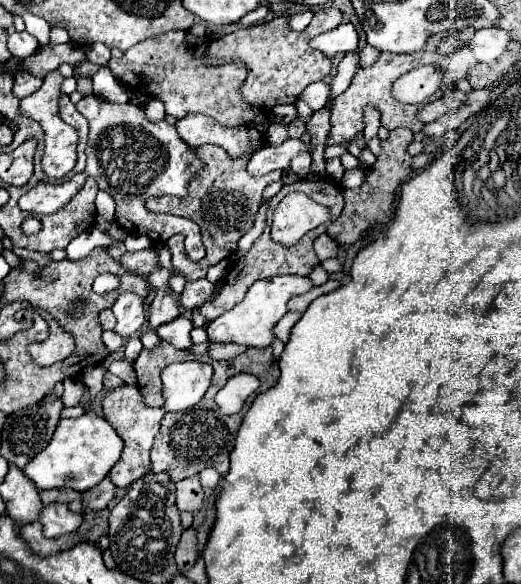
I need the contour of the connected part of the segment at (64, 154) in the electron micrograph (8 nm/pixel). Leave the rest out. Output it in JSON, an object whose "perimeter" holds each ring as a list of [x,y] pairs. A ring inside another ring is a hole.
{"perimeter":[[[54,70],[50,74],[46,74],[44,84],[30,96],[20,100],[20,108],[18,112],[30,120],[36,120],[42,130],[44,130],[44,156],[42,156],[42,170],[48,174],[50,178],[60,180],[62,176],[66,176],[74,166],[76,166],[76,144],[78,144],[78,134],[72,126],[66,126],[66,122],[62,122],[60,114],[58,114],[58,98],[60,98],[60,84],[62,84],[64,76]]]}

